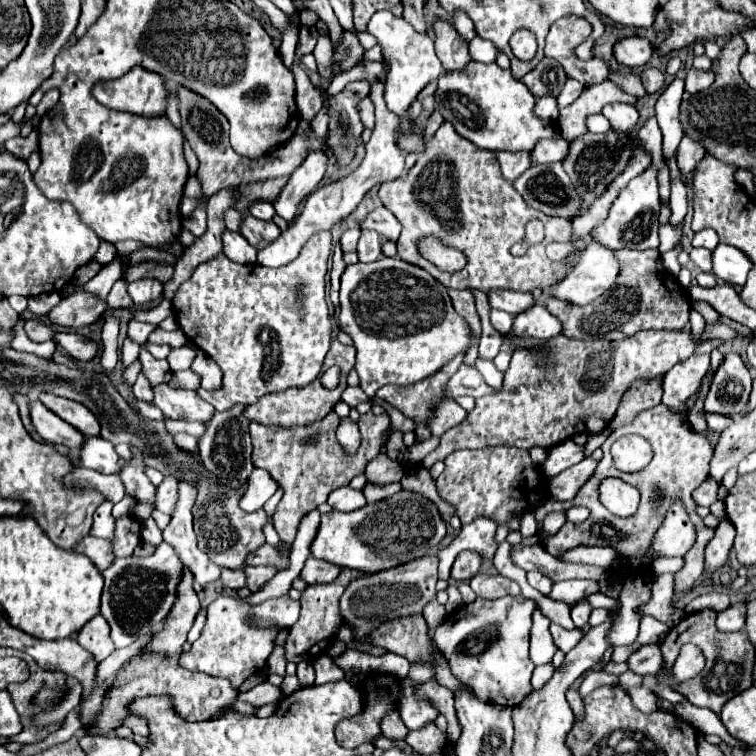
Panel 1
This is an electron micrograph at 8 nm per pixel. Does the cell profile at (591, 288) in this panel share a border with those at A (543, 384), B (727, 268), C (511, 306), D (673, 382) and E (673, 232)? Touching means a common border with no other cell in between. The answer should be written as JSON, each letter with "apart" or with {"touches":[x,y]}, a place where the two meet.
{"A":"apart","B":"apart","C":"apart","D":"apart","E":"apart"}

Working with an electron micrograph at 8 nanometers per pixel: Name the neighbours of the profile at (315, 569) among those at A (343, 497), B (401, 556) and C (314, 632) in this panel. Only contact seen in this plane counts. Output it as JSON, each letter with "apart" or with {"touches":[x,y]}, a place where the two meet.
{"A":"apart","B":{"touches":[326,560]},"C":{"touches":[326,582]}}

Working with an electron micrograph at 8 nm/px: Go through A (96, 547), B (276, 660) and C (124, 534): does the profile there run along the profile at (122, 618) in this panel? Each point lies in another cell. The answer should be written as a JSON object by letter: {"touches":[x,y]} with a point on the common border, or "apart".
{"A":{"touches":[109,566]},"B":"apart","C":{"touches":[124,556]}}

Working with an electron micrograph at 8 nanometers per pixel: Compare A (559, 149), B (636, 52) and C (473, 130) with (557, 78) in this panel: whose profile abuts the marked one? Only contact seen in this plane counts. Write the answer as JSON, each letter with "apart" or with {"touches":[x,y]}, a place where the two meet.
{"A":"apart","B":"apart","C":{"touches":[528,89]}}

